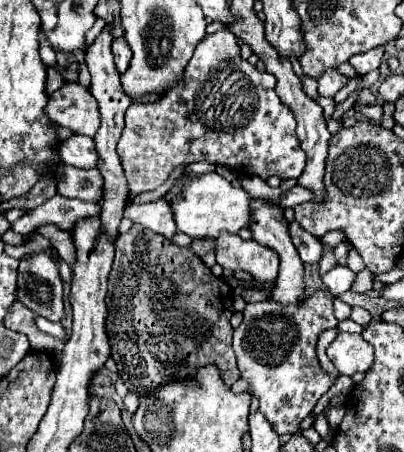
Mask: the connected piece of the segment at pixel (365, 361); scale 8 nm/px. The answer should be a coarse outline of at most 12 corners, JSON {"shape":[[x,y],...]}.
{"shape":[[337,333],[327,357],[341,375],[367,371],[373,347],[357,333]]}

